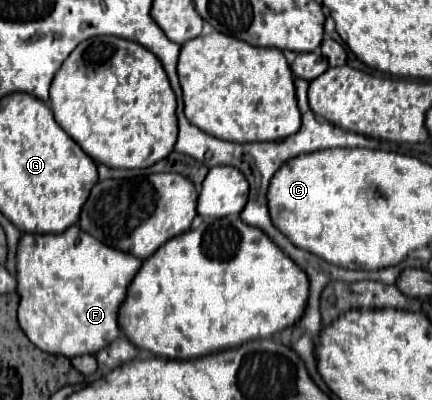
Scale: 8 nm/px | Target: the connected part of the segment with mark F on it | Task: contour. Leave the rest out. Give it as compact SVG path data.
M70 225L64 233L56 235L24 233L16 251L16 293L20 295L18 323L22 331L38 349L46 353L64 357L98 353L120 335L118 307L124 301L124 293L140 265L140 259L132 257L130 253L120 253L118 249L106 247L92 235L84 233L78 225Z

